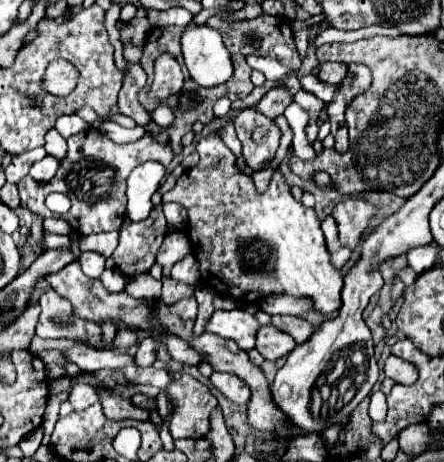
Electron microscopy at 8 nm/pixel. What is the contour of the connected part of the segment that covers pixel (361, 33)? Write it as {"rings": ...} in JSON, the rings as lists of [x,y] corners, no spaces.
{"rings":[[[372,25],[369,27],[363,27],[358,30],[344,31],[333,27],[324,30],[314,41],[310,42],[309,46],[313,43],[319,47],[326,43],[333,42],[355,42],[363,38],[368,38],[376,35],[384,35],[389,37],[397,37],[403,35],[395,27],[383,27],[382,25]]]}

